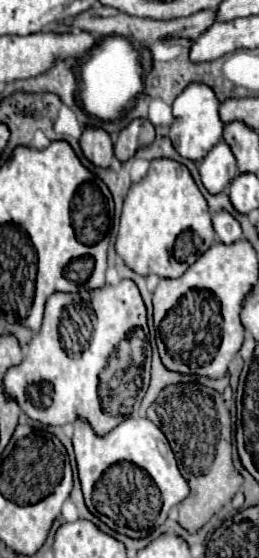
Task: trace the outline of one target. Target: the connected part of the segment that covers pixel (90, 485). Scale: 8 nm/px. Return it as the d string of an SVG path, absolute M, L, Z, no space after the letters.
M78 418L74 422L72 442L87 508L110 528L130 538L142 538L150 534L150 530L156 526L160 518L160 512L164 510L164 514L168 514L170 508L184 500L190 492L186 480L178 470L174 452L166 436L148 418L126 418L106 436L98 436L90 428L88 420Z

